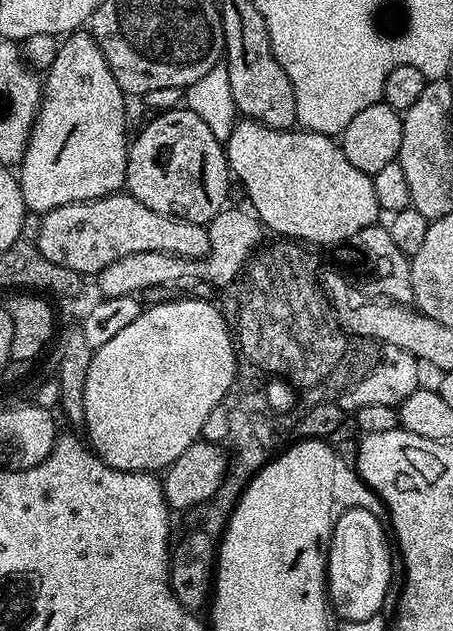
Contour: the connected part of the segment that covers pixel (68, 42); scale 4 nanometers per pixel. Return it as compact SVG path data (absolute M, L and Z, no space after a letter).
M91 31L71 33L63 37L59 44L60 49L48 68L48 77L43 77L40 108L36 112L36 121L24 151L24 158L18 165L22 198L28 206L55 206L69 204L71 200L97 200L121 191L126 184L130 143L128 120L124 117L126 94L118 86Z

